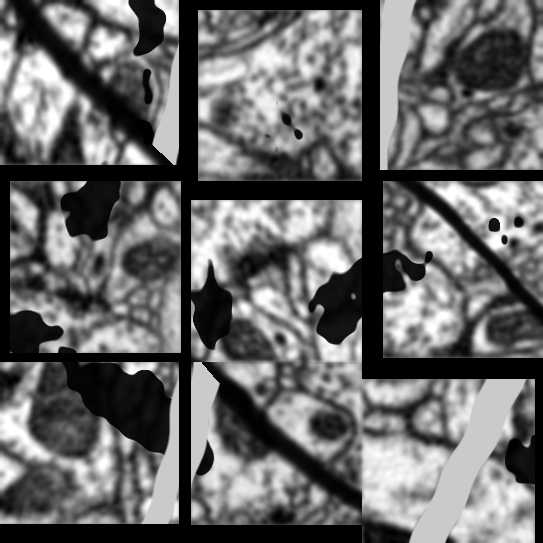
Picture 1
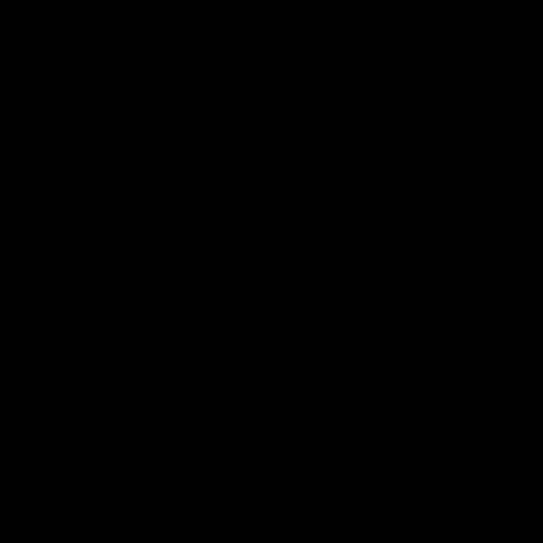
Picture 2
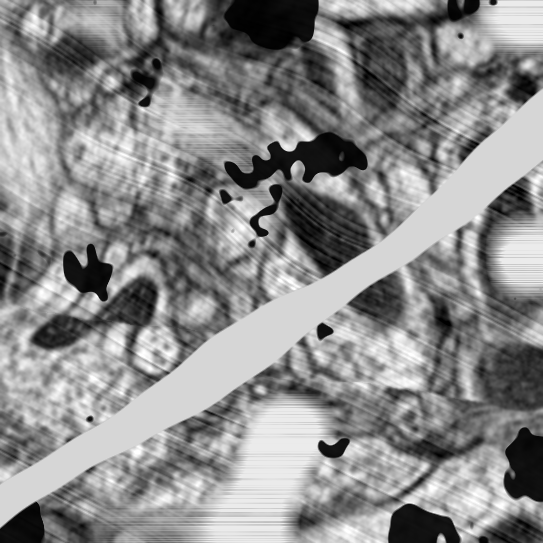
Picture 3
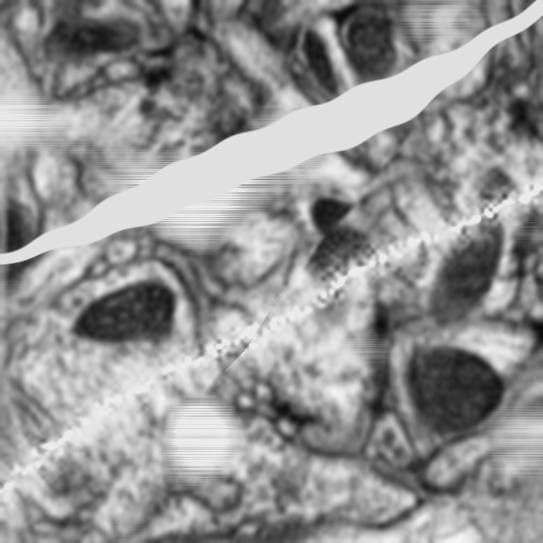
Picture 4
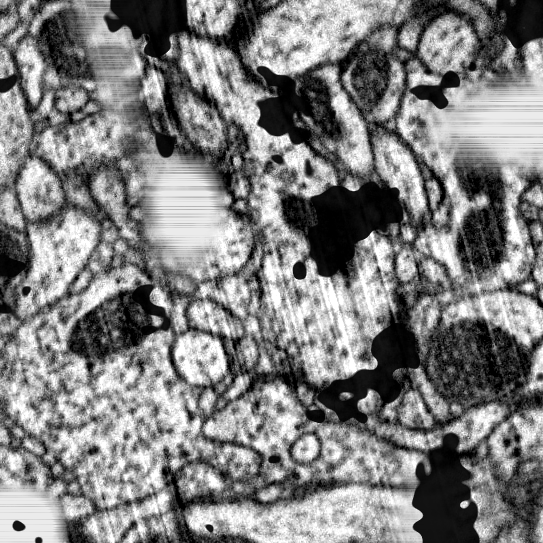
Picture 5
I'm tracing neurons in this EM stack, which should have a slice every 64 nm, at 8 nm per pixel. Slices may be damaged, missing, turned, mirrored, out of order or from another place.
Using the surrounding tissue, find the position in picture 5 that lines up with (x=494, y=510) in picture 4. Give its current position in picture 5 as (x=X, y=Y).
(x=509, y=470)

